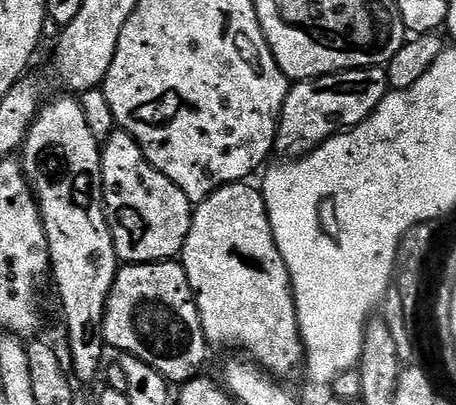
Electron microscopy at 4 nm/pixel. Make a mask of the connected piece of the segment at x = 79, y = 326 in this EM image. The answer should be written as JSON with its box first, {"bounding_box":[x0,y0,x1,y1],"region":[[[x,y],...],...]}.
{"bounding_box":[22,95,118,381],"region":[[[63,95],[57,101],[43,106],[36,120],[28,128],[28,138],[24,140],[22,164],[36,202],[40,204],[42,223],[48,240],[48,259],[51,280],[56,280],[56,289],[62,303],[66,321],[66,337],[70,351],[70,369],[79,381],[90,381],[98,373],[102,357],[106,352],[104,343],[104,321],[106,301],[110,287],[114,287],[118,258],[112,242],[112,232],[108,217],[104,214],[104,192],[102,191],[102,163],[100,162],[101,142],[90,131],[86,115],[82,115],[79,100],[72,95]]]}

